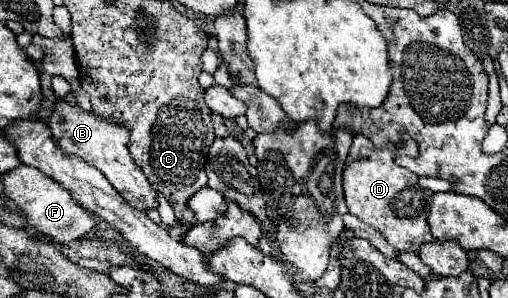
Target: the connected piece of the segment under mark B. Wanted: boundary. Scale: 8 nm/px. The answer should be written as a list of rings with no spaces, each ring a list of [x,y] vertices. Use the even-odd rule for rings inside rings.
[[[59,98],[53,106],[49,128],[53,132],[55,142],[73,156],[81,156],[87,162],[91,162],[103,176],[108,176],[109,182],[119,194],[139,210],[157,208],[157,192],[147,182],[141,168],[133,162],[127,142],[129,142],[129,130],[121,122],[113,122],[111,118],[97,116],[91,110],[85,112],[79,104],[69,104],[65,98]]]

